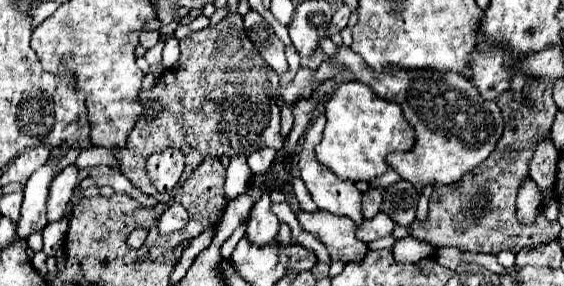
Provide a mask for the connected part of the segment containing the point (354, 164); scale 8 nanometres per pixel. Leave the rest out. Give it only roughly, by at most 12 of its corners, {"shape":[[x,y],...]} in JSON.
{"shape":[[361,82],[325,104],[317,160],[373,180],[413,148],[399,104]]}

